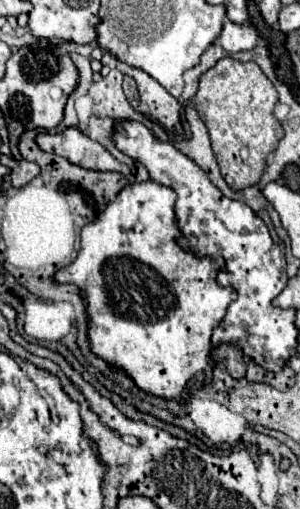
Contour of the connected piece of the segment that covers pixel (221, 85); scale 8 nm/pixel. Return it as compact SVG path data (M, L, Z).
M224 57L200 77L200 89L190 99L190 105L194 105L204 121L220 173L234 191L252 187L260 181L266 155L276 149L284 135L282 125L272 115L276 103L278 93L274 85L252 61L240 63L232 57Z

